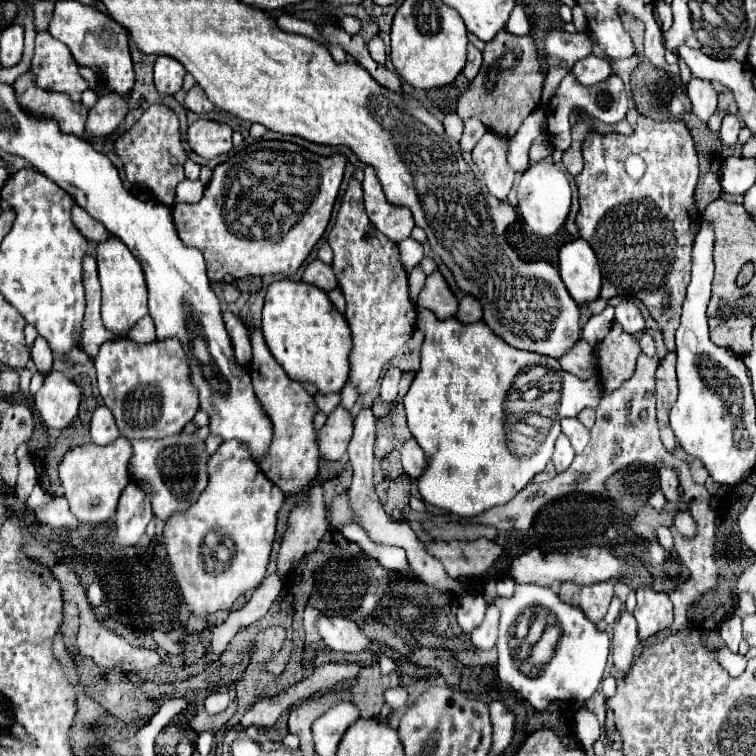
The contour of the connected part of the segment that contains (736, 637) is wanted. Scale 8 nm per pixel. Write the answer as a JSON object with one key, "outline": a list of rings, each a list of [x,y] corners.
{"outline":[[[727,617],[725,621],[721,621],[719,631],[721,631],[725,645],[735,653],[737,647],[739,647],[739,641],[741,641],[741,621],[739,621],[739,617]]]}

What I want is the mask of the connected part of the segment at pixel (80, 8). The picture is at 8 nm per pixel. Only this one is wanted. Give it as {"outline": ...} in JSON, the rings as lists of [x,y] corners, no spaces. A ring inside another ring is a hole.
{"outline":[[[61,1],[53,9],[47,31],[53,37],[59,37],[59,41],[69,47],[77,65],[89,67],[95,73],[99,73],[103,77],[103,81],[107,83],[107,89],[111,89],[123,97],[129,95],[129,91],[133,89],[133,83],[135,83],[133,63],[131,63],[131,53],[129,53],[127,31],[119,23],[115,23],[113,19],[103,15],[95,7],[87,7],[77,1]]]}

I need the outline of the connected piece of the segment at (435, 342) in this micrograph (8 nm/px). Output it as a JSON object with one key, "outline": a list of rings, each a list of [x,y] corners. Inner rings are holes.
{"outline":[[[417,307],[417,327],[425,331],[425,341],[421,349],[421,367],[403,399],[405,411],[407,411],[407,425],[421,449],[427,457],[427,467],[417,479],[421,497],[435,505],[445,509],[447,513],[459,515],[459,517],[475,517],[483,511],[505,505],[509,499],[513,499],[539,471],[545,469],[547,461],[551,459],[553,449],[539,451],[533,457],[517,457],[507,447],[505,437],[505,425],[503,425],[503,403],[511,389],[515,375],[523,371],[525,367],[533,365],[547,365],[555,371],[563,371],[559,361],[537,355],[531,351],[521,351],[515,347],[509,347],[497,337],[483,321],[463,325],[455,317],[449,317],[445,321],[439,321],[431,311]]]}

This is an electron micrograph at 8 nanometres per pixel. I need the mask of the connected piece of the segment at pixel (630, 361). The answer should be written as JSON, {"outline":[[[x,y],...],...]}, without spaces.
{"outline":[[[615,323],[605,339],[597,345],[597,353],[601,361],[601,383],[605,391],[613,391],[613,387],[617,389],[633,375],[641,347],[635,335],[625,333]]]}

